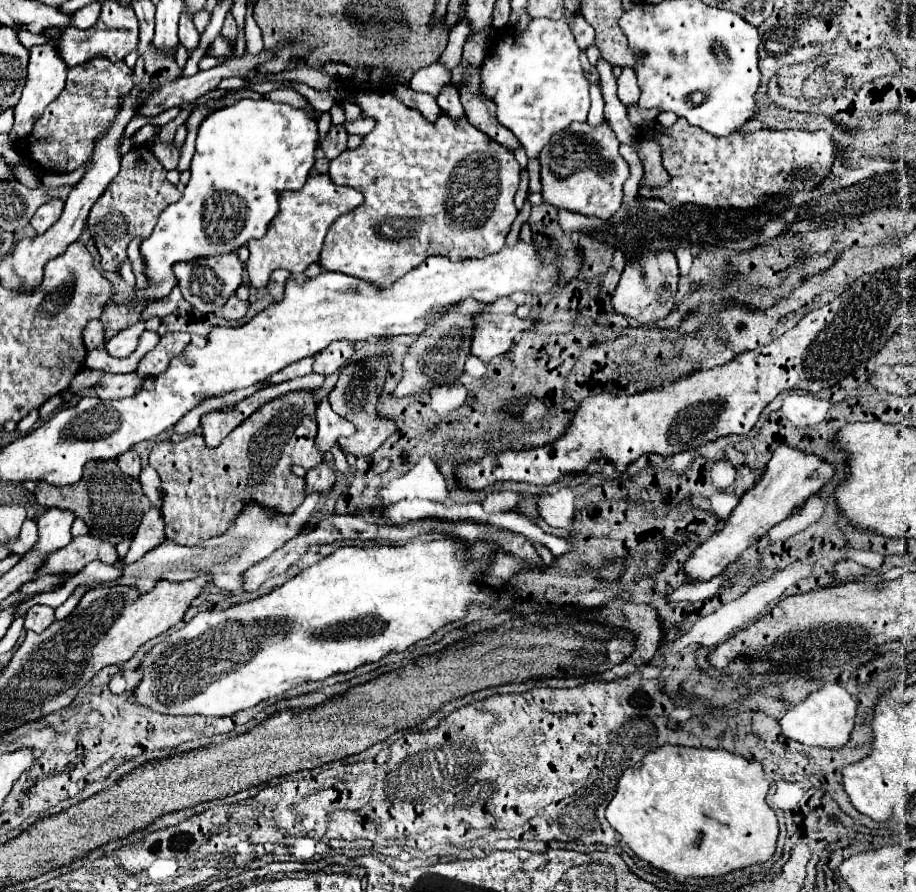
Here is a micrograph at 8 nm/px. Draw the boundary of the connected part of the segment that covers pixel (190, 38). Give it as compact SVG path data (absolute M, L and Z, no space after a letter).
M182 13L182 17L180 17L180 33L178 33L178 37L180 37L180 43L186 47L188 57L190 57L194 53L194 49L198 47L198 43L200 43L200 35L198 35L192 19L188 17L188 13Z

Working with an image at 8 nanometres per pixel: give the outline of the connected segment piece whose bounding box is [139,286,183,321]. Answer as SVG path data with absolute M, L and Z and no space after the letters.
M179 286L172 289L170 295L162 301L150 301L147 307L141 313L139 320L147 321L151 317L162 318L176 311L178 308L178 303L182 300L182 294Z

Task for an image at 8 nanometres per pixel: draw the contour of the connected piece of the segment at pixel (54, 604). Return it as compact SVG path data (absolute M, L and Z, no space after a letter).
M67 581L66 585L64 585L62 588L56 591L44 593L42 595L36 596L35 598L28 600L27 602L19 606L14 619L21 616L23 613L26 613L26 611L31 606L36 604L43 604L56 609L57 607L62 605L74 592L74 590L77 587L76 584L77 584L76 581Z

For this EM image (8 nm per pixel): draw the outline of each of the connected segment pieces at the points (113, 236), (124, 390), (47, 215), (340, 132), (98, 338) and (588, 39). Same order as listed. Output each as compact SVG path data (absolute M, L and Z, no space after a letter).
M148 147L132 149L122 159L120 173L112 179L108 189L90 209L88 231L94 237L104 271L118 271L126 259L126 247L132 237L148 237L160 213L180 197L180 191L166 181L166 169L158 163Z
M106 373L98 383L96 383L96 393L100 399L120 399L128 395L136 395L142 389L142 377L138 373L128 373L128 375L110 375Z
M52 198L47 203L38 207L38 211L34 213L30 225L34 227L36 233L44 233L44 231L48 231L60 219L62 209L64 209L64 201L62 199Z
M330 127L328 135L324 137L320 147L322 147L324 155L332 161L346 149L346 141L348 141L348 135L346 135L344 127Z
M98 319L88 321L88 325L84 327L84 333L82 333L82 341L88 351L100 349L104 345L104 329Z
M578 15L576 19L572 19L570 23L572 23L570 27L572 27L572 31L574 31L576 45L578 45L582 51L586 51L586 49L594 43L594 29L584 21L582 15Z

